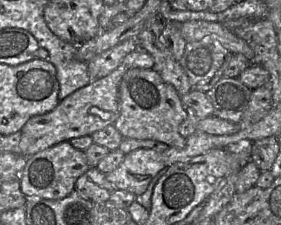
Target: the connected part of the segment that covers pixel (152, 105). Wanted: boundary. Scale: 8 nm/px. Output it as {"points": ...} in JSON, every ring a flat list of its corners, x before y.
{"points":[[129,69,119,86,120,115,114,126,123,138,156,140,174,148,184,148,186,138,179,133,179,126,186,117,185,107,175,88,164,82,153,69]]}

